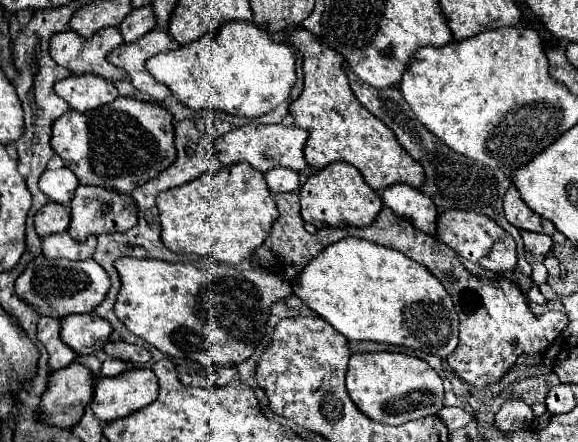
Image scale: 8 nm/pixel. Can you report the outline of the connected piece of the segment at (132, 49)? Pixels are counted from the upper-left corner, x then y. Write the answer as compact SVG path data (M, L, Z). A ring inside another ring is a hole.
M154 29L134 43L124 43L124 45L116 47L108 55L108 61L112 65L124 69L130 75L130 81L138 91L148 93L154 101L164 101L172 95L170 89L166 85L158 83L150 73L146 73L144 63L162 51L176 49L178 45L180 43L176 43L176 39L172 39L172 35L168 35L166 31Z

